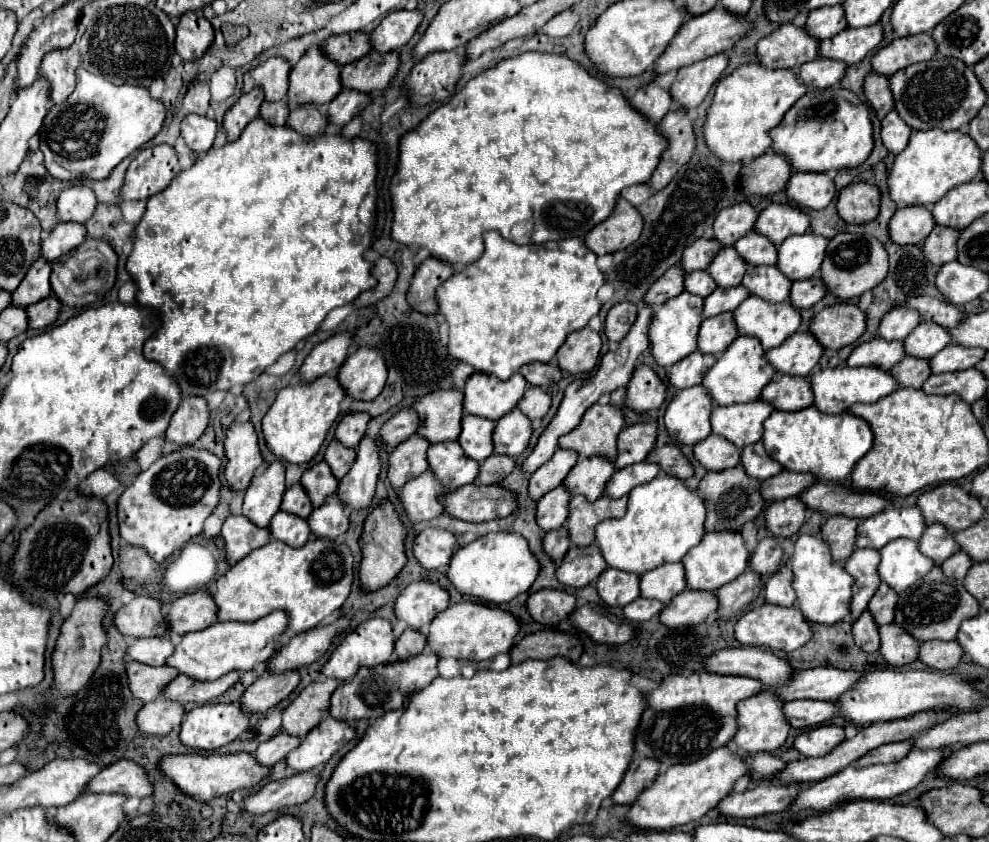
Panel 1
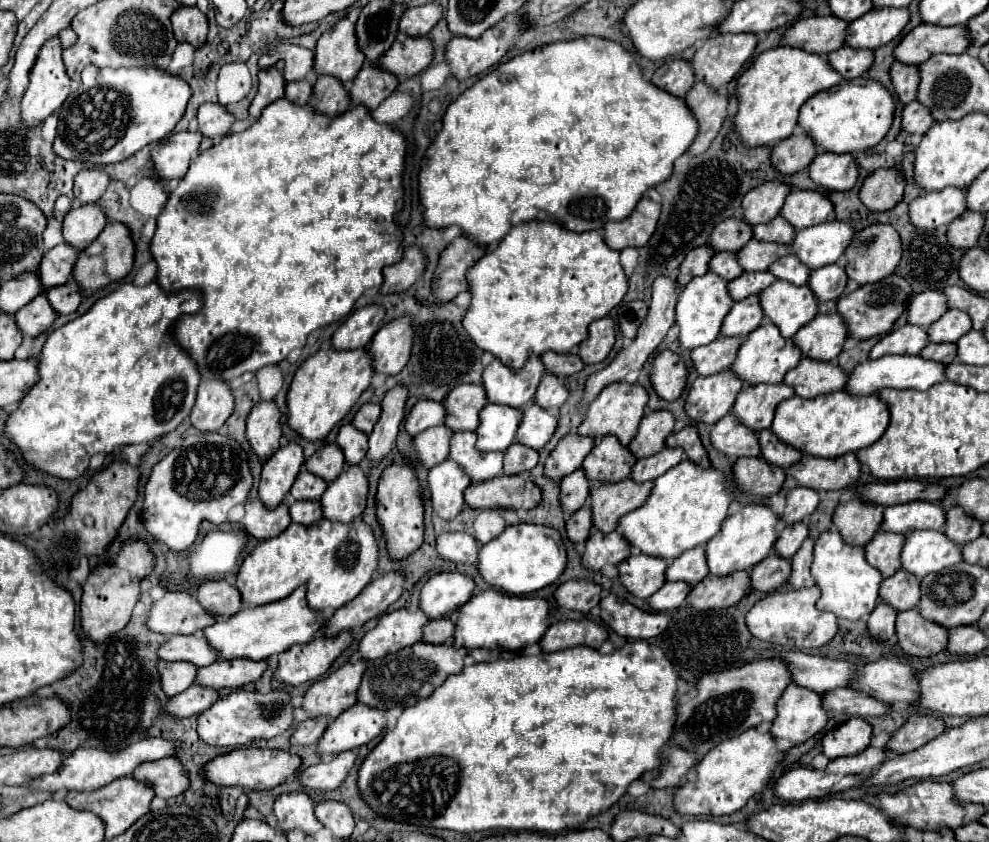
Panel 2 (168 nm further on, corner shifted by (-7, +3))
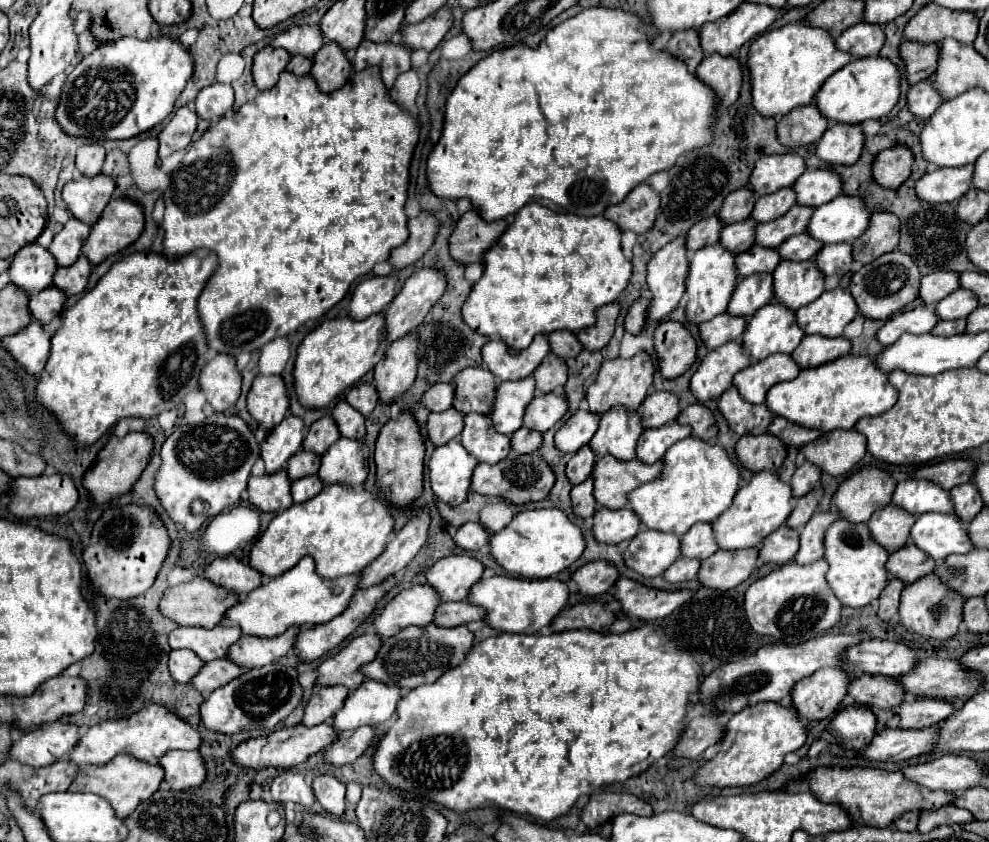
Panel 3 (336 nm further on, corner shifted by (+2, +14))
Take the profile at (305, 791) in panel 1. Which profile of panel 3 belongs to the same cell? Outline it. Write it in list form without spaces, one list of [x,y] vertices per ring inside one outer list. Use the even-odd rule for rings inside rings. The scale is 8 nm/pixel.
[[[361,726],[355,732],[339,734],[337,740],[325,748],[325,764],[343,766],[355,762],[371,744],[375,730],[371,726]]]

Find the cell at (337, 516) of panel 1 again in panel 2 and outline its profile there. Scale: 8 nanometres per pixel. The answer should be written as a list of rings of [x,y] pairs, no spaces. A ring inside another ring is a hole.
[[[350,465],[346,471],[340,473],[338,481],[332,481],[322,493],[322,511],[324,517],[334,521],[350,523],[352,519],[360,517],[366,507],[368,497],[368,479],[360,465]]]

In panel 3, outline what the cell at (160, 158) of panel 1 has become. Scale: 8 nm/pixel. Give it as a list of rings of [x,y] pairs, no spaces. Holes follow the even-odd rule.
[[[189,106],[179,108],[167,126],[159,134],[159,158],[167,158],[169,154],[183,150],[189,146],[191,136],[197,128],[197,114]]]

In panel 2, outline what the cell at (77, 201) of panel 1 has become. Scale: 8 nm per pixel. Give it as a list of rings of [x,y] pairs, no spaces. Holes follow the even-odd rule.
[[[84,169],[74,181],[74,197],[80,203],[96,203],[106,191],[110,177],[100,169]]]

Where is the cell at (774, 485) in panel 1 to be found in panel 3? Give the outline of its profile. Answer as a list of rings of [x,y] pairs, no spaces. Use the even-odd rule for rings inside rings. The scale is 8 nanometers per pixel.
[[[833,430],[833,434],[823,434],[821,438],[801,446],[799,452],[807,462],[821,468],[821,472],[829,476],[841,476],[853,470],[853,466],[865,456],[867,450],[865,450],[865,438],[861,438],[861,434],[857,434],[855,430]]]

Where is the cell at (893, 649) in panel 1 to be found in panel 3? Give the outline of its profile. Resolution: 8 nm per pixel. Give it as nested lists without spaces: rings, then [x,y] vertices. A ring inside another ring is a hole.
[[[927,574],[925,578],[919,578],[917,582],[909,584],[901,592],[901,604],[899,604],[899,622],[925,638],[935,638],[935,640],[947,640],[953,638],[959,630],[961,624],[961,606],[963,598],[957,598],[953,590],[945,590],[933,574]],[[937,604],[939,604],[939,614],[937,614]]]

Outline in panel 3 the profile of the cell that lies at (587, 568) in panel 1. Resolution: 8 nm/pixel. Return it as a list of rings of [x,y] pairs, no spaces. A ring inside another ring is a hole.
[[[629,508],[597,510],[593,516],[593,538],[601,544],[621,544],[639,532],[639,518]]]

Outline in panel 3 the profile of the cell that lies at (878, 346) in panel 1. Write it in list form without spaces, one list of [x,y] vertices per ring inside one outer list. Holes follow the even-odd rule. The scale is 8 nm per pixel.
[[[917,306],[913,310],[895,314],[893,318],[889,318],[885,322],[885,326],[877,332],[877,340],[883,346],[893,344],[901,334],[909,332],[909,334],[925,334],[931,332],[931,328],[937,324],[937,314],[925,310],[925,306]]]

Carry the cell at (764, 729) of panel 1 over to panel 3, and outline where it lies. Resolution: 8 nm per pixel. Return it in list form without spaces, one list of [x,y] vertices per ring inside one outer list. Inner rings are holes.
[[[821,668],[811,676],[801,678],[791,690],[791,702],[799,718],[805,722],[829,718],[845,696],[847,682],[853,680],[841,670]]]

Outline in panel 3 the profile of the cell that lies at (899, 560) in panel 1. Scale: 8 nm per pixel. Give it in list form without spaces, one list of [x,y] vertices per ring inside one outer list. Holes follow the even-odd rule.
[[[921,514],[921,518],[917,518],[911,528],[909,544],[923,550],[935,562],[945,560],[949,554],[967,554],[973,548],[967,536],[967,524],[961,522],[955,514]]]

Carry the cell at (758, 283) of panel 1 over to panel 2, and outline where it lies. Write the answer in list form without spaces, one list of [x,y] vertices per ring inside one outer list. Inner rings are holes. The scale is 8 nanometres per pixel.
[[[786,255],[780,257],[778,261],[774,261],[770,265],[770,273],[778,279],[786,279],[794,285],[806,285],[808,277],[810,277],[810,269],[806,269],[806,265],[802,265],[802,261],[798,261],[798,257],[794,255]]]

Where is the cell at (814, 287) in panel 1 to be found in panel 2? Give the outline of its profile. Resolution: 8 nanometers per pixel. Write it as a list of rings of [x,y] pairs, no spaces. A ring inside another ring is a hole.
[[[838,263],[834,265],[826,265],[822,269],[814,269],[810,273],[808,285],[814,291],[814,295],[820,301],[830,301],[830,299],[838,299],[842,295],[842,291],[846,289],[848,277],[844,267],[840,267]]]

